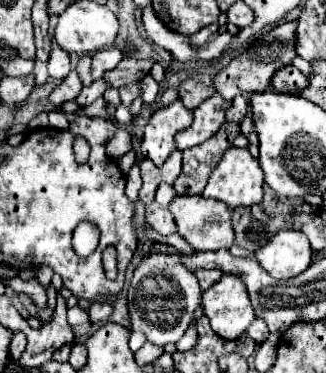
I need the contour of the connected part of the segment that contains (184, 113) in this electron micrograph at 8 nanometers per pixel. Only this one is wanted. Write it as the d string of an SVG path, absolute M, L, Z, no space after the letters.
M174 101L172 105L158 109L144 127L144 137L140 143L142 157L154 161L154 165L162 165L166 157L176 149L174 135L186 129L192 123L192 111L182 105L182 101Z

